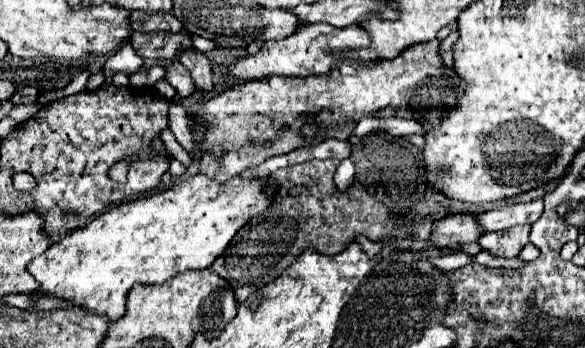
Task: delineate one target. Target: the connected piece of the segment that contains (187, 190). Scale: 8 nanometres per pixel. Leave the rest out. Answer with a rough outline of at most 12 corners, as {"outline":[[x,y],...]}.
{"outline":[[185,175],[35,257],[31,297],[113,323],[135,283],[211,267],[267,179]]}

